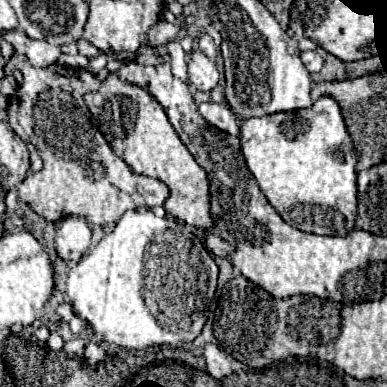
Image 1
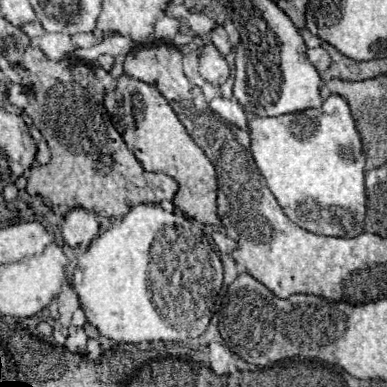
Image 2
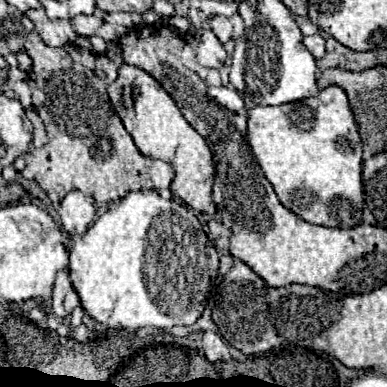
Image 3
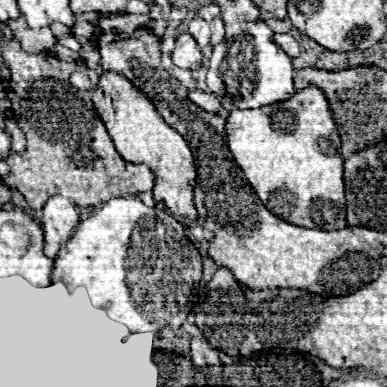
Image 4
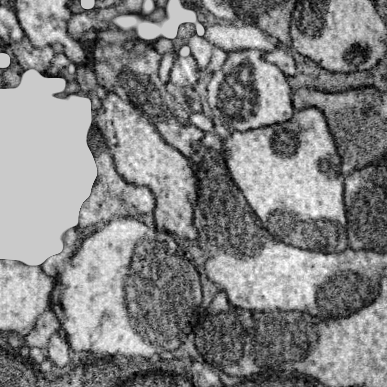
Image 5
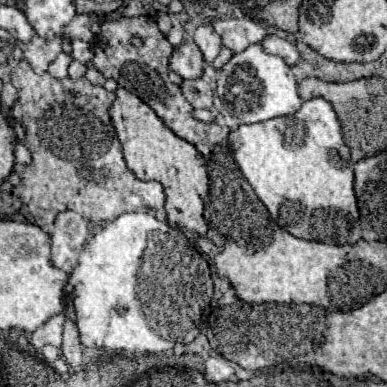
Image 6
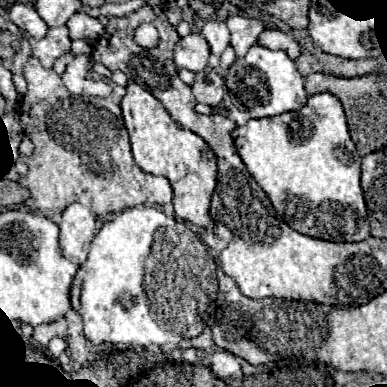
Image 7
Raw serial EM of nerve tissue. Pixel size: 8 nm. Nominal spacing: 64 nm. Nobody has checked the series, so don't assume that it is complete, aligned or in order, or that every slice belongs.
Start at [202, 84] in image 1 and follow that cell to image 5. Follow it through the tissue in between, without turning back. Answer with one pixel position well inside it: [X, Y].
[185, 74]

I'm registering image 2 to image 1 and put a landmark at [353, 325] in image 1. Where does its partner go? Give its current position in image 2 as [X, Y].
[358, 325]

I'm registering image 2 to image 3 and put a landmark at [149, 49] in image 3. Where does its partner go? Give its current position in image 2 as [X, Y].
[150, 63]

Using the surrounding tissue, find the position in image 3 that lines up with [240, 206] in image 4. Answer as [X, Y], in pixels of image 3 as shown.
[257, 203]

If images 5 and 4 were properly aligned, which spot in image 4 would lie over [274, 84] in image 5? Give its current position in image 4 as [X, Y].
[273, 63]

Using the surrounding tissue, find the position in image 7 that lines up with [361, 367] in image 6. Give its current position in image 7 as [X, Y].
[367, 362]

